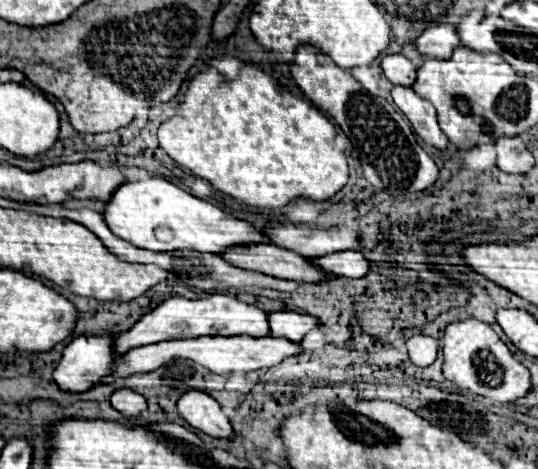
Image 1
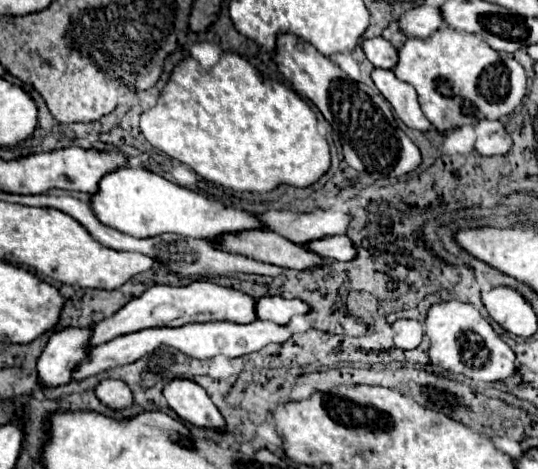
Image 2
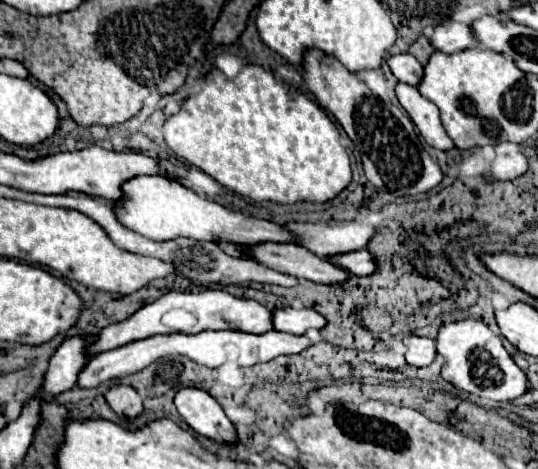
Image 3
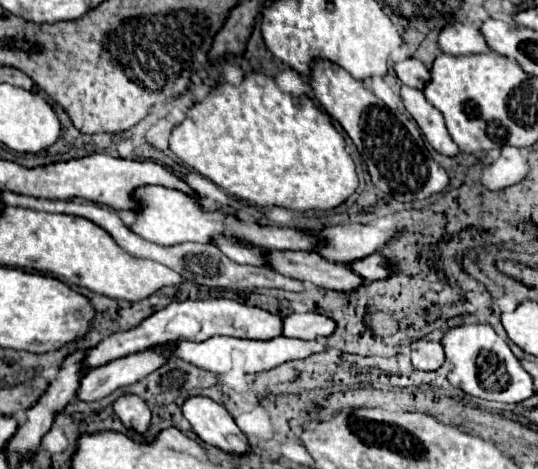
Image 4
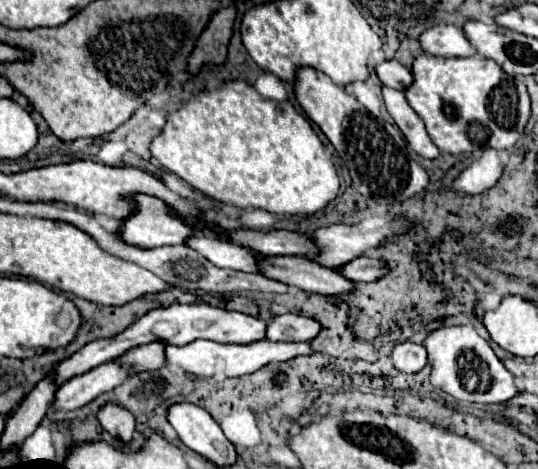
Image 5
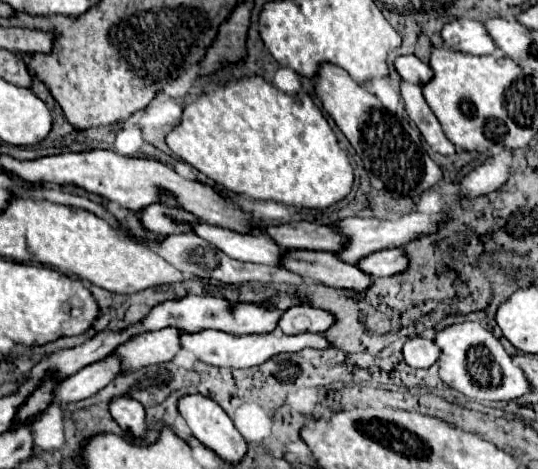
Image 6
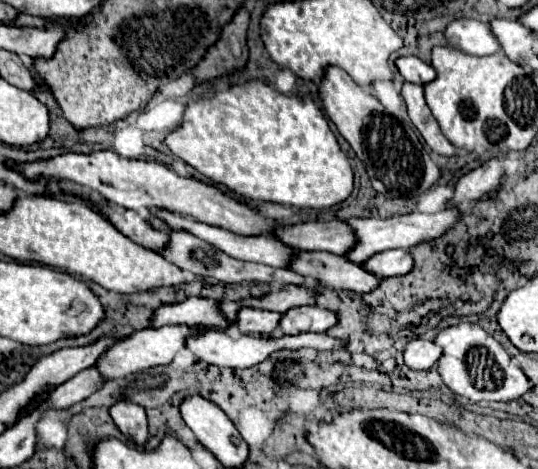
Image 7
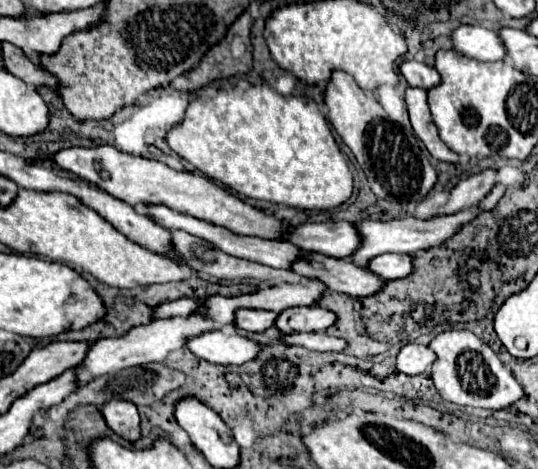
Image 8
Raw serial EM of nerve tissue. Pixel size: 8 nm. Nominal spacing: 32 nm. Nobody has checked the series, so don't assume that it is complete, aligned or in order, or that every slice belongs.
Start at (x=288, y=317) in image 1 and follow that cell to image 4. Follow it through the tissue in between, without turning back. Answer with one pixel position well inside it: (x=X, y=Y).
(x=295, y=326)

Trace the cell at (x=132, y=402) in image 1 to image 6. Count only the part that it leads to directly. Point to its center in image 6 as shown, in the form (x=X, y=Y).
(x=127, y=412)

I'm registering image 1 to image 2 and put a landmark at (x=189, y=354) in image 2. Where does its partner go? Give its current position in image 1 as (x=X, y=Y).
(x=204, y=368)

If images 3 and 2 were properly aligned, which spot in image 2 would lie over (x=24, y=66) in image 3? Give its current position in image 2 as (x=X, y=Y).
(x=0, y=67)

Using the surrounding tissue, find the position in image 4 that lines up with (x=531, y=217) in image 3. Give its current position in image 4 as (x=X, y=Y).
(x=537, y=220)

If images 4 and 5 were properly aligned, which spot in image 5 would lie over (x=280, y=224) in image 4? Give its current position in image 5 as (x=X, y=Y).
(x=261, y=227)

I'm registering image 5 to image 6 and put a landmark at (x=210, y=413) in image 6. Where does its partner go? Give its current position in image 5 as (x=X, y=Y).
(x=201, y=423)

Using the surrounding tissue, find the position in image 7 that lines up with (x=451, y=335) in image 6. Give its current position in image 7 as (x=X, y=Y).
(x=451, y=335)

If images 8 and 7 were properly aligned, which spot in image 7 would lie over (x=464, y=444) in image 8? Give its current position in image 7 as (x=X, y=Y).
(x=474, y=438)

